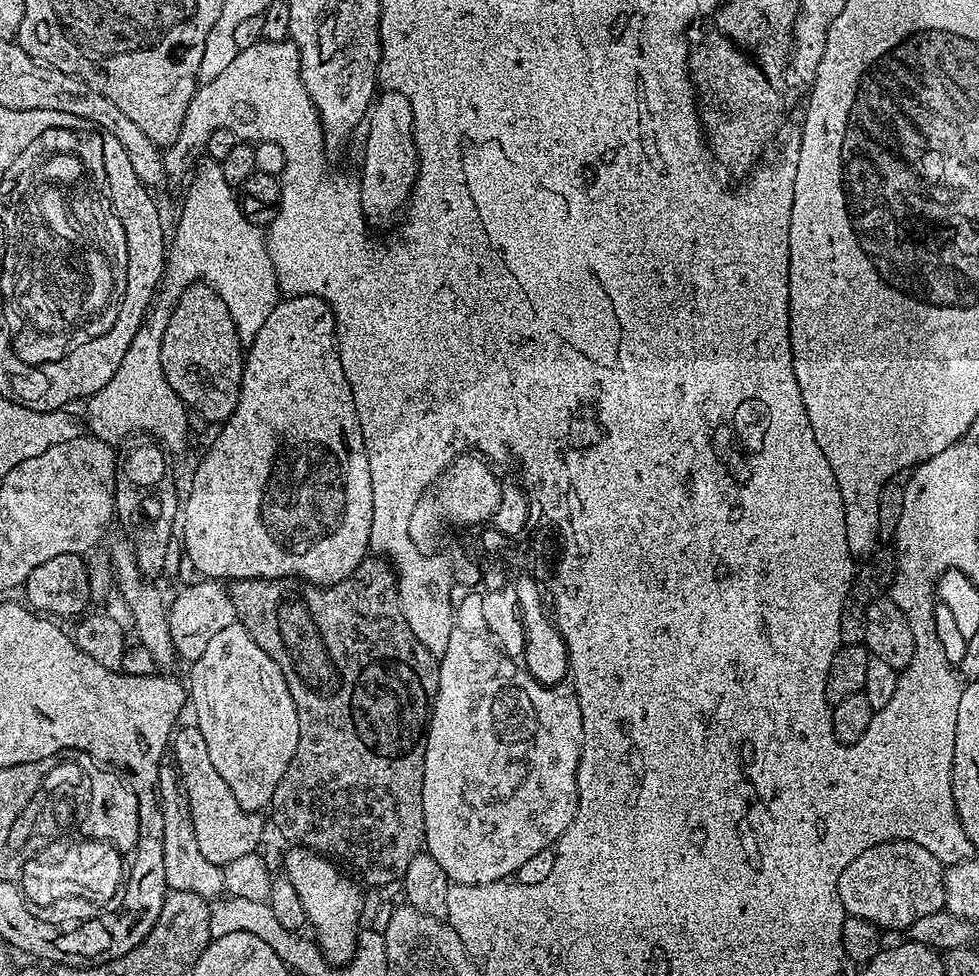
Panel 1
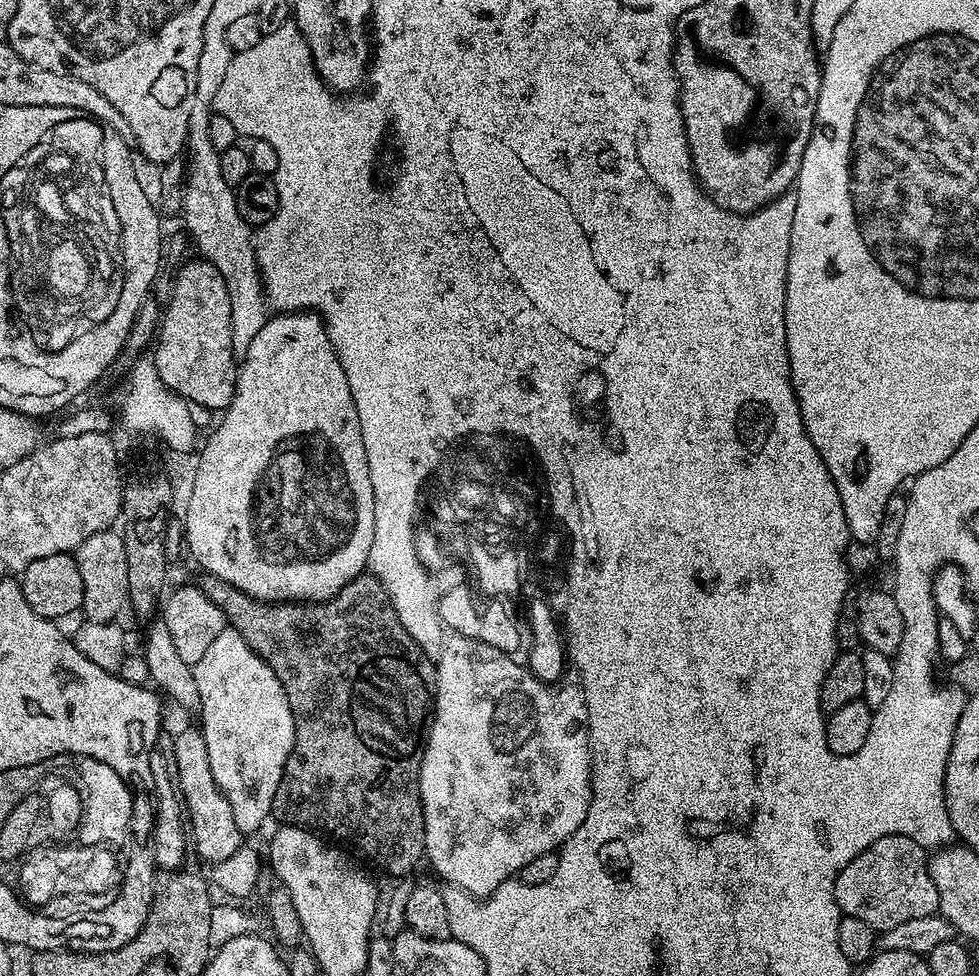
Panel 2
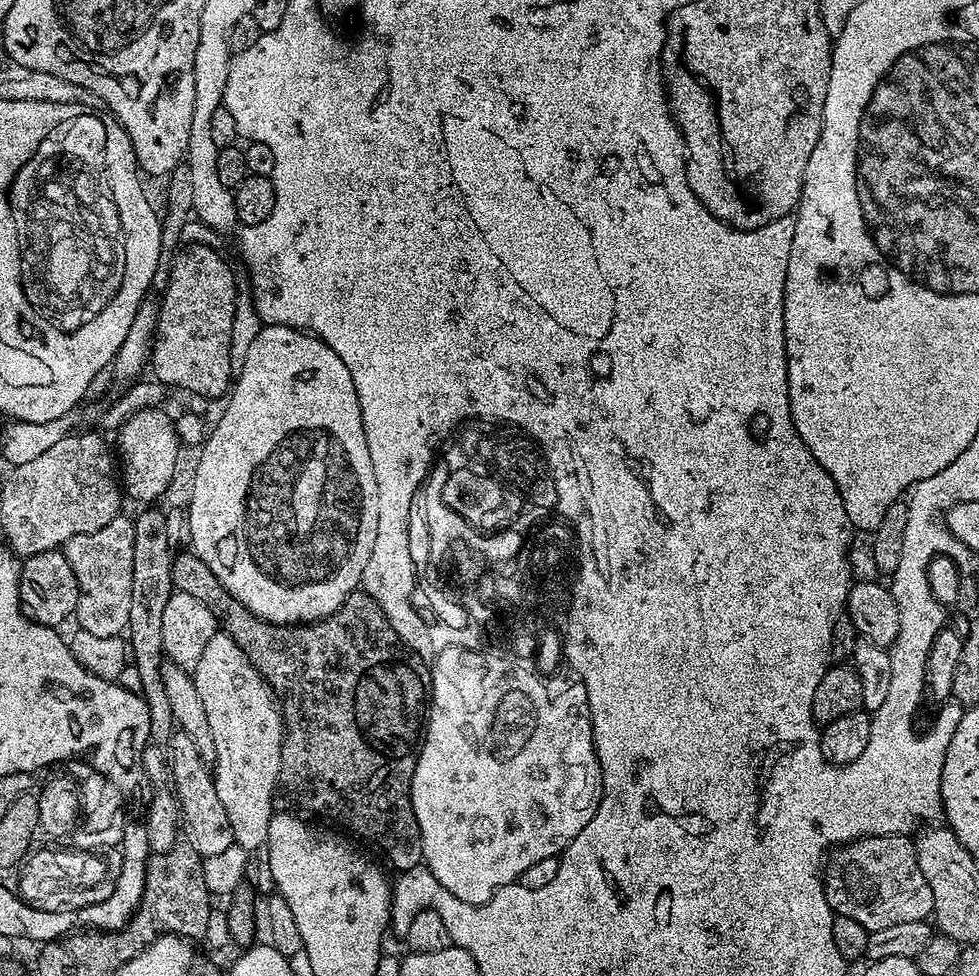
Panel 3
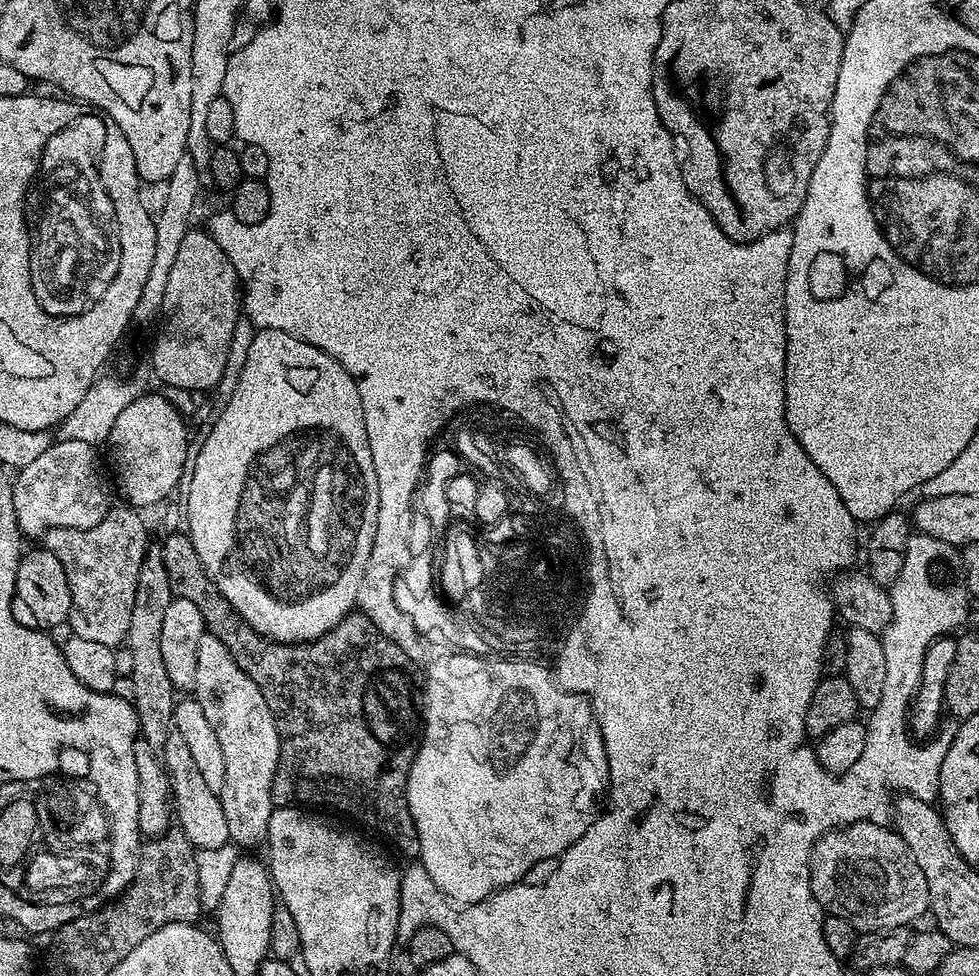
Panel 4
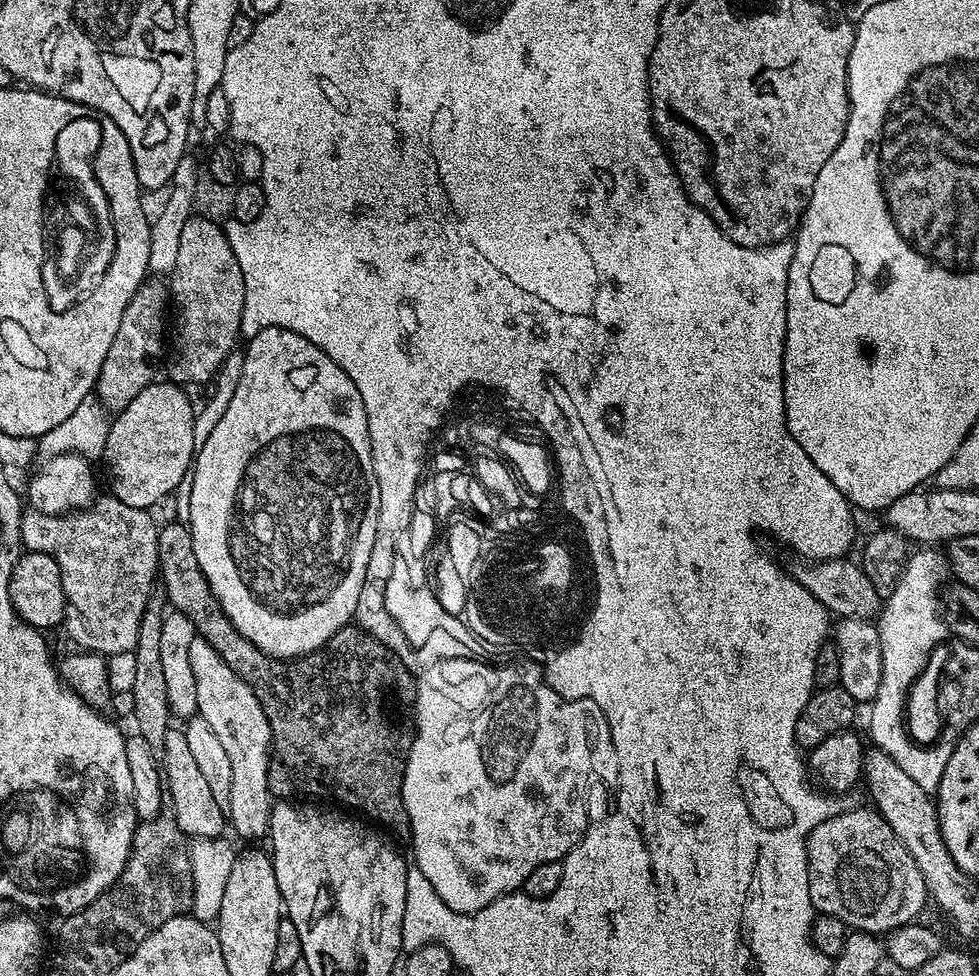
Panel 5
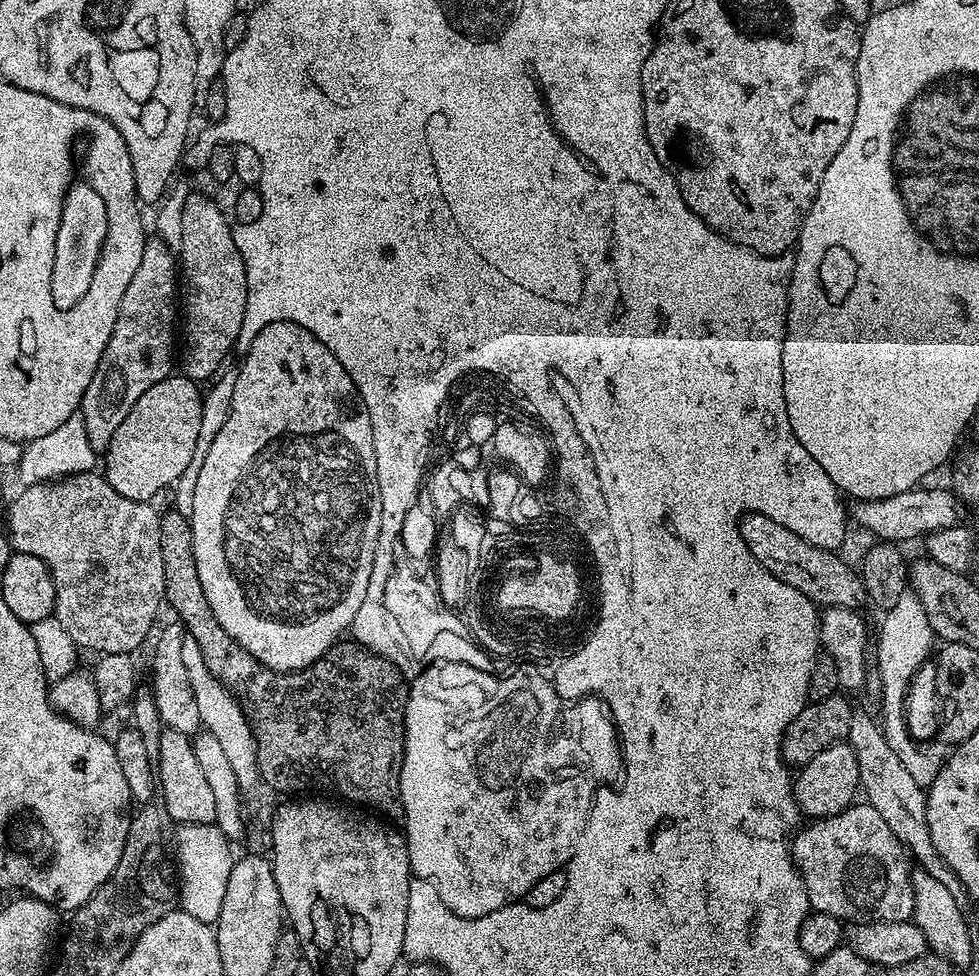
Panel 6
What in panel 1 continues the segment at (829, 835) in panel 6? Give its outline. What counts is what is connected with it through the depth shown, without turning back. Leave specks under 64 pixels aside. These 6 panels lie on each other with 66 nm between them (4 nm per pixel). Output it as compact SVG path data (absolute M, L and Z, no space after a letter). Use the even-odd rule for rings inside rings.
M882 842L878 846L870 846L870 850L862 850L862 854L858 854L858 858L854 858L854 862L850 862L846 870L842 870L842 878L838 878L838 894L847 915L866 918L866 922L874 922L882 930L907 930L914 922L918 922L918 918L945 911L944 869L945 865L938 858L934 858L934 854L926 850L926 846L918 846L918 842Z

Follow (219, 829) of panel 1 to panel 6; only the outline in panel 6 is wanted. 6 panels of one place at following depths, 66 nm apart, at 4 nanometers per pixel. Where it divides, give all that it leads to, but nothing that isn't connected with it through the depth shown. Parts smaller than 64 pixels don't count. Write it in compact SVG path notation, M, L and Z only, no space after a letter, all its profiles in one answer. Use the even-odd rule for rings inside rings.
M165 728L158 738L158 758L154 761L154 771L158 777L158 796L164 801L170 818L177 825L211 824L214 814L214 794L210 791L210 782L206 782L194 758L193 737L182 734L173 728Z

